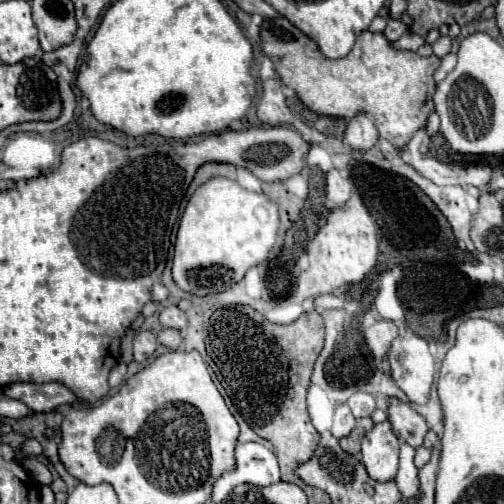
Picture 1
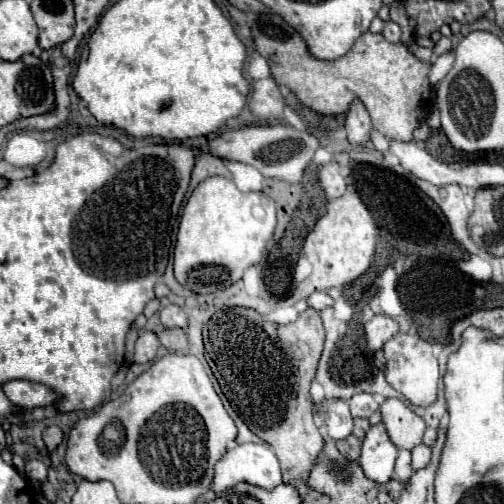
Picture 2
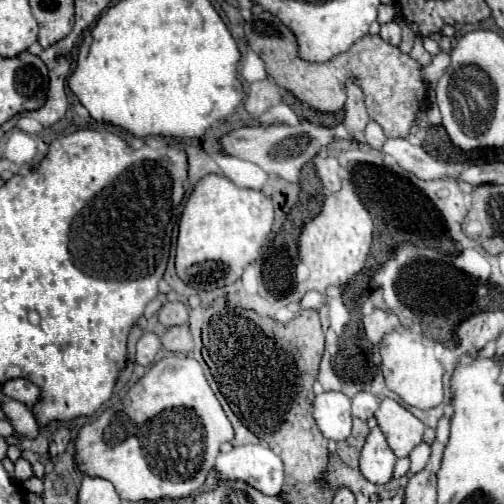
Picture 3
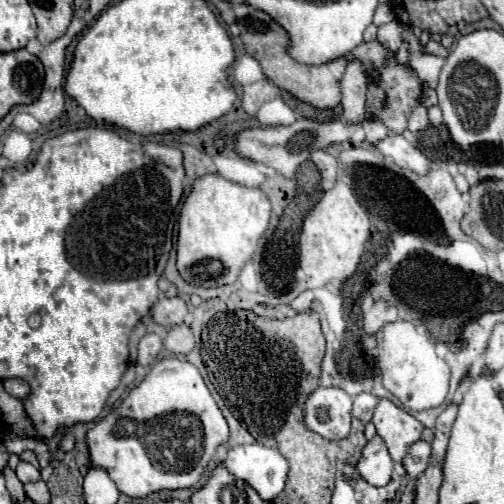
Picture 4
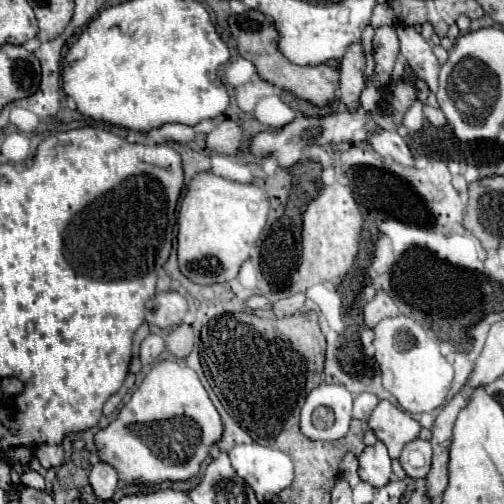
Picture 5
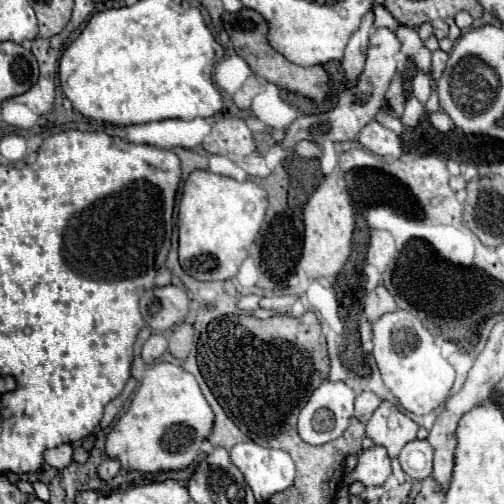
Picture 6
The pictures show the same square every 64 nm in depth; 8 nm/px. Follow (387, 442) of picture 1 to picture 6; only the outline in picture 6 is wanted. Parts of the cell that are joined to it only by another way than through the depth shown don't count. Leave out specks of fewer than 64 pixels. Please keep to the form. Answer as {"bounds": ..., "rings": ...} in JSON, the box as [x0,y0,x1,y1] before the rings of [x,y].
{"bounds":[344,446,392,486],"rings":[[[372,446],[364,450],[358,458],[358,466],[350,472],[344,480],[346,484],[362,482],[364,486],[380,486],[392,474],[390,470],[390,456],[386,454],[384,446]]]}

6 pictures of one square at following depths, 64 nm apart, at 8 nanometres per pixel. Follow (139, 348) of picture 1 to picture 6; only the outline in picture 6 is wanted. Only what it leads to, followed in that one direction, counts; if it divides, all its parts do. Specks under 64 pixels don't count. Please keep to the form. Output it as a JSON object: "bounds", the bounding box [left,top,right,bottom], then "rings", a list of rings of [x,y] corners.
{"bounds":[142,334,168,364],"rings":[[[152,334],[142,346],[142,360],[146,364],[152,364],[166,352],[166,348],[168,348],[168,340],[162,334]]]}

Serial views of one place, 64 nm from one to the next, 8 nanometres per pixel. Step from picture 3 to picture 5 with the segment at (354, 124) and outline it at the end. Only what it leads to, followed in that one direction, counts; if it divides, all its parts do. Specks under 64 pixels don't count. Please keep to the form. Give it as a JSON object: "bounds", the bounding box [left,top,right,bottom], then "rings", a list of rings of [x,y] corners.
{"bounds":[338,44,366,110],"rings":[[[354,44],[342,58],[340,64],[340,88],[338,88],[338,100],[348,108],[356,110],[360,106],[360,94],[366,88],[366,78],[364,78],[364,48],[360,44]]]}

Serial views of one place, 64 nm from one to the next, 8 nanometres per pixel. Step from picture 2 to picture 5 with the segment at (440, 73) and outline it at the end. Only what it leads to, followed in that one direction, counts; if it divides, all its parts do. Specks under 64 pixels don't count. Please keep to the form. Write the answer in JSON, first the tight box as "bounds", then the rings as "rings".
{"bounds":[398,24,440,92],"rings":[[[400,24],[398,26],[398,38],[400,38],[400,52],[408,60],[410,68],[416,72],[420,80],[428,84],[432,92],[438,88],[438,72],[440,62],[432,54],[432,46],[426,40],[414,40],[414,28]]]}

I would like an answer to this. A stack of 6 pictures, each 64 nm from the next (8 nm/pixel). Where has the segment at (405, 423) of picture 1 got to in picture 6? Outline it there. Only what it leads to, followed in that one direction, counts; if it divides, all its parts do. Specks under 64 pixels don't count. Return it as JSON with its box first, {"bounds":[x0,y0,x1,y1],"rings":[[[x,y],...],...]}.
{"bounds":[366,402,418,458],"rings":[[[382,402],[366,424],[366,436],[388,450],[390,458],[396,458],[400,450],[416,438],[418,424],[400,412],[392,402]]]}

